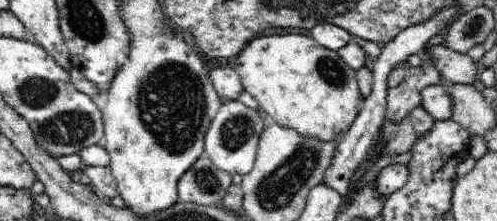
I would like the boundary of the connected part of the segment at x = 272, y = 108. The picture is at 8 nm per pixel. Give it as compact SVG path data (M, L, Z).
M273 34L253 38L234 57L234 69L239 74L244 90L251 94L257 104L269 116L270 122L297 130L299 135L328 141L345 134L361 110L363 97L358 87L355 69L351 68L337 51L325 48L313 38L303 34Z

